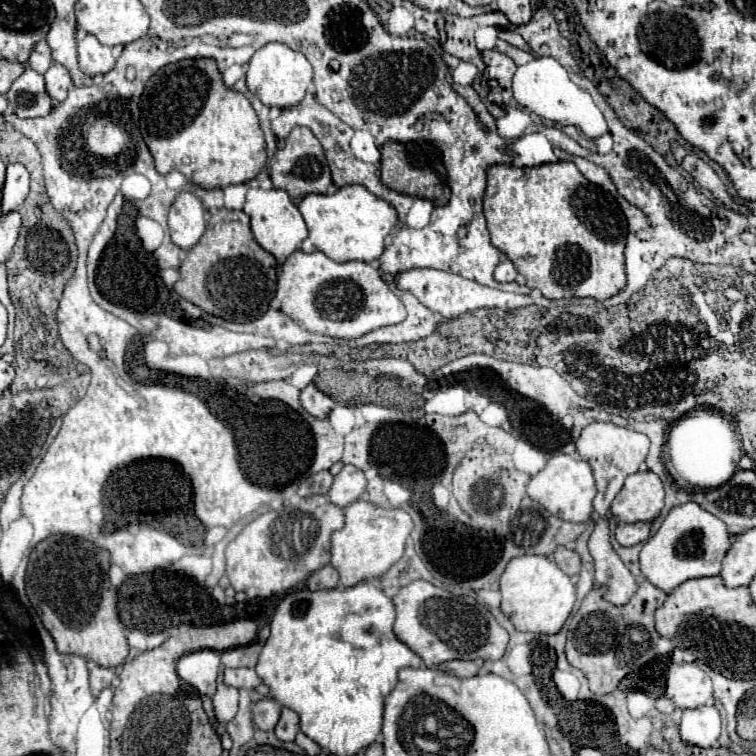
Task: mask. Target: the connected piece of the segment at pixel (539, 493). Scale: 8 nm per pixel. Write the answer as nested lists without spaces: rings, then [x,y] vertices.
[[[573,441],[563,445],[557,451],[546,452],[546,454],[545,469],[539,471],[537,475],[533,475],[527,485],[529,497],[539,501],[549,513],[553,513],[565,521],[579,523],[579,521],[591,519],[597,487],[595,487],[595,477],[593,477],[593,471],[589,469],[589,463],[581,459]]]

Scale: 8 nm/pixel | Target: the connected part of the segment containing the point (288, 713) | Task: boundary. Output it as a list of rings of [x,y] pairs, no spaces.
[[[283,707],[281,711],[281,719],[275,727],[275,735],[281,739],[281,741],[295,741],[295,735],[299,733],[299,717],[295,711]]]

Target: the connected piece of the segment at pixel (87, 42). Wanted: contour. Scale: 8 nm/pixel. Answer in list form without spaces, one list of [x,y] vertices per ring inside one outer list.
[[[83,35],[77,43],[77,51],[79,51],[79,67],[83,73],[87,75],[97,75],[97,73],[109,73],[115,65],[115,57],[113,57],[113,49],[109,45],[101,45],[97,41],[97,37],[93,35]]]

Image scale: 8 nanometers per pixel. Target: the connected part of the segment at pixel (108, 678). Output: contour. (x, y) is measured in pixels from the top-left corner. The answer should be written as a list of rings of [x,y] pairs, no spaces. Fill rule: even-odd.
[[[95,665],[95,667],[91,669],[91,679],[89,679],[89,681],[91,681],[91,691],[97,695],[97,693],[101,693],[105,687],[111,687],[113,675],[115,675],[113,669],[105,669],[105,667]]]

